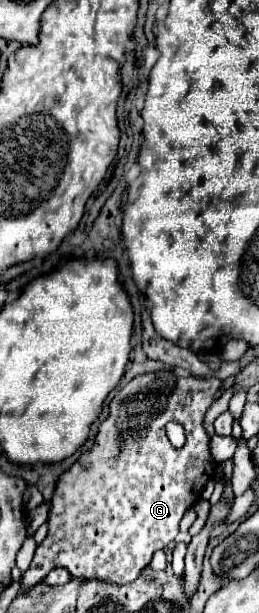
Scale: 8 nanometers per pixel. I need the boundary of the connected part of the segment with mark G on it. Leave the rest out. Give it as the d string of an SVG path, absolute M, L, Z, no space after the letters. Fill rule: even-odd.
M160 370L154 374L142 374L136 376L134 380L130 380L110 402L110 414L108 418L100 424L96 440L92 444L92 448L86 452L86 456L80 456L70 470L66 470L64 474L60 474L58 482L56 482L56 490L54 490L54 504L50 500L50 514L48 514L48 534L44 538L44 542L36 548L34 560L30 564L30 568L24 572L22 580L20 580L20 594L24 594L26 590L30 590L32 586L40 584L44 580L44 576L54 570L54 568L66 568L74 578L82 578L82 580L102 580L102 582L110 582L110 584L130 584L132 580L136 580L140 576L140 572L148 566L152 554L156 550L166 548L170 542L174 542L174 538L178 536L178 522L184 516L184 512L188 508L192 508L200 498L202 498L202 490L204 486L212 480L212 476L216 474L216 464L210 456L210 438L202 426L204 414L210 408L210 404L214 402L214 394L220 388L220 380L218 378L176 378L176 374L172 370ZM166 422L180 422L186 430L186 444L182 448L174 448L166 436Z

